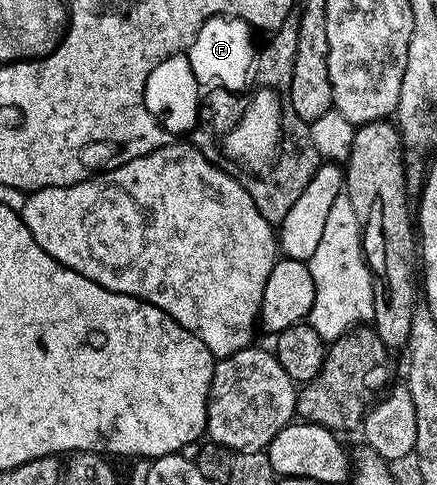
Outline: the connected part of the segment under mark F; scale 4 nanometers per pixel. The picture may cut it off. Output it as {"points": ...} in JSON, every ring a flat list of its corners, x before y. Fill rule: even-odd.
{"points":[[211,17,202,25,194,43,187,50,193,75,200,88,221,86,227,90,242,92,249,71,255,65,254,32,247,21,239,17]]}

